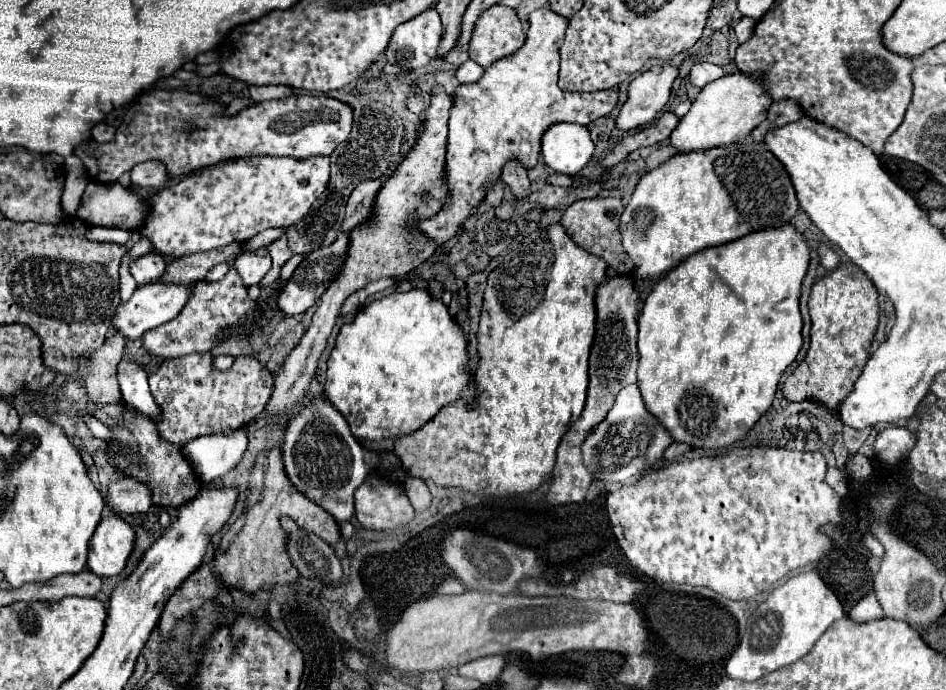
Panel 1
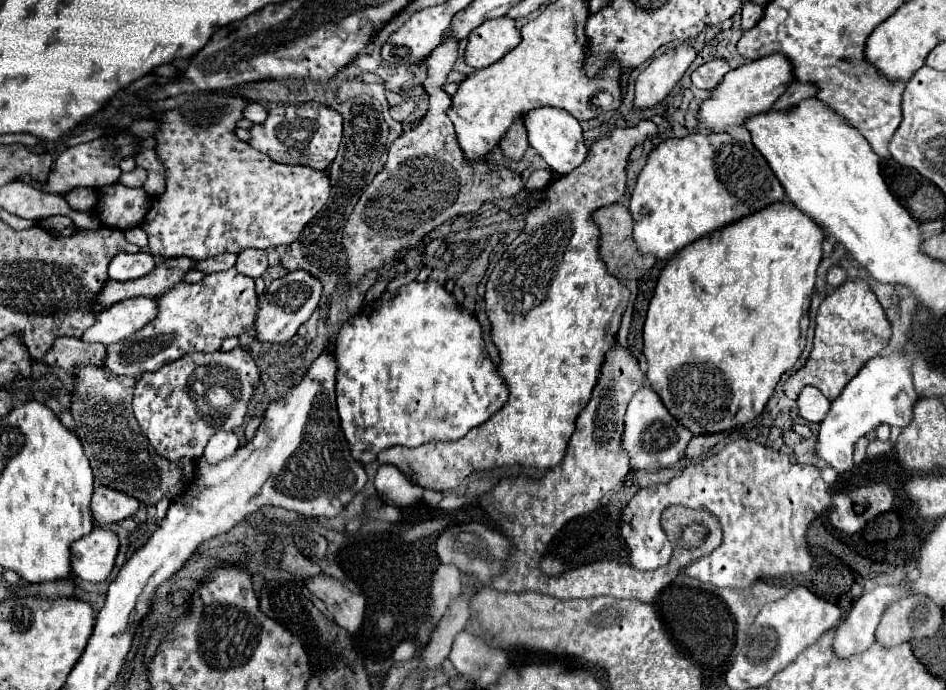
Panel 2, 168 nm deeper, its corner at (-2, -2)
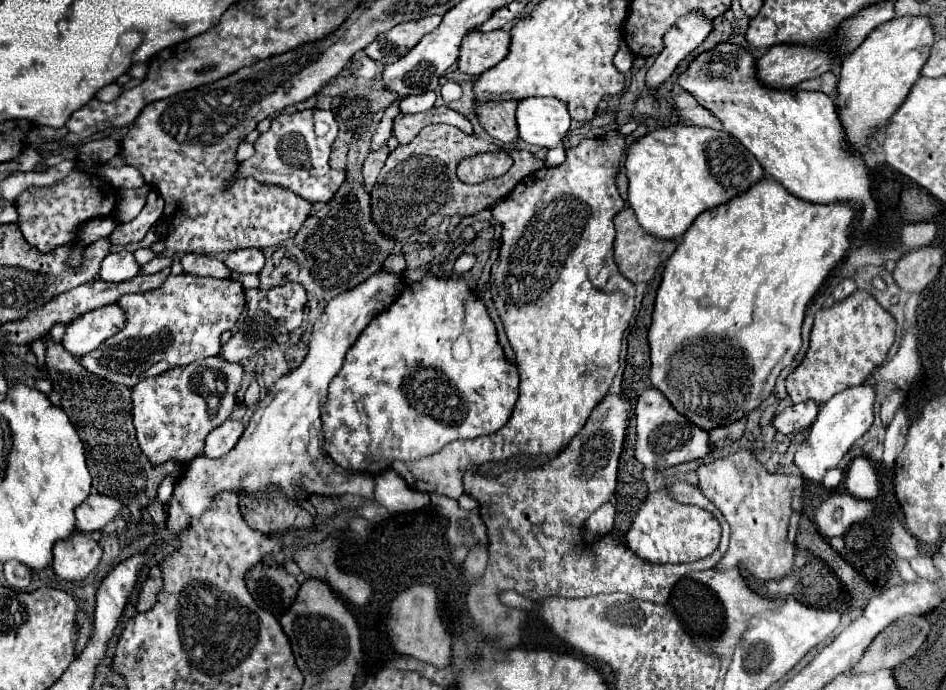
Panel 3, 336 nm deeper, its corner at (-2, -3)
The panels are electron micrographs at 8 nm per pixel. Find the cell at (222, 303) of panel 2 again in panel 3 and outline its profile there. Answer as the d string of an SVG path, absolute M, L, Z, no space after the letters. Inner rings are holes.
M171 274L161 288L127 294L119 302L129 314L129 322L117 336L111 336L97 350L81 356L81 366L95 376L127 388L133 388L141 376L157 376L169 368L215 356L219 352L219 336L225 330L233 330L247 306L245 288L239 280L199 278L191 274Z

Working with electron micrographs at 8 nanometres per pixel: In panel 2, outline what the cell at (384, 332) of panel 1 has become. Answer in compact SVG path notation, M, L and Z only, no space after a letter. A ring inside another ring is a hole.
M427 279L423 283L419 283L419 281L407 283L407 285L403 285L403 289L397 289L393 293L385 291L375 305L363 309L359 315L345 321L343 327L339 329L335 341L337 341L335 357L337 357L337 367L339 367L337 369L337 413L341 419L341 429L349 443L349 451L353 453L353 459L357 459L363 465L373 463L383 449L389 449L395 445L419 447L419 445L425 445L431 441L455 441L459 437L463 437L467 431L489 421L503 407L503 403L509 397L505 379L501 379L495 363L489 359L489 353L485 351L481 323L477 321L475 315L471 315L465 307L461 307L461 303L457 303L453 293L449 293L439 281L433 281L433 279Z

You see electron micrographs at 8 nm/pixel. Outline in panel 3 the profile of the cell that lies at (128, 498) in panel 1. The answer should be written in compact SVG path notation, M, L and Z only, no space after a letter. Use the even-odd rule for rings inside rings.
M91 494L81 506L75 508L77 528L83 532L95 532L113 522L123 512L123 504L105 494Z

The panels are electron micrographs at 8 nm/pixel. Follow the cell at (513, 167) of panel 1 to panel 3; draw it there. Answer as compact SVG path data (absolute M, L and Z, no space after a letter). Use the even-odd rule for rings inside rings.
M487 102L487 104L475 104L475 112L479 116L481 126L499 142L515 144L519 138L517 122L515 122L515 110L517 102Z

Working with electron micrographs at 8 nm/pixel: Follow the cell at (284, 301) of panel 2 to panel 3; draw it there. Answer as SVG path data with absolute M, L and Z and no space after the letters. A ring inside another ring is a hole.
M287 282L283 286L275 286L269 290L247 290L247 312L239 330L231 336L231 340L221 348L221 356L229 362L243 362L245 358L255 356L265 346L273 344L273 338L281 334L291 334L303 322L303 312L307 304L307 290L301 288L299 282Z

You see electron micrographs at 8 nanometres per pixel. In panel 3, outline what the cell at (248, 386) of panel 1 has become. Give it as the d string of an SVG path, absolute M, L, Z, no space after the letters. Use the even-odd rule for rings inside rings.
M209 356L199 366L193 362L189 366L177 366L161 376L149 376L133 386L133 424L137 430L137 440L141 450L153 460L153 464L163 464L167 460L189 462L193 456L199 456L205 446L207 434L221 426L237 406L235 392L243 382L243 364L231 364L221 356Z

